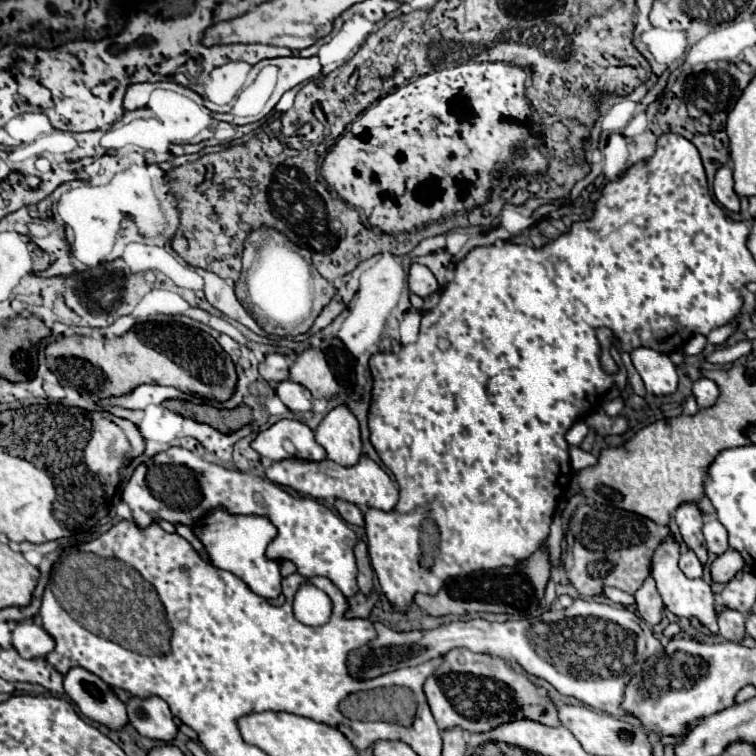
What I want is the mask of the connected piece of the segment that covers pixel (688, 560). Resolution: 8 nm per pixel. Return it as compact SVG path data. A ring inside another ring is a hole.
M686 550L682 556L680 556L680 562L678 562L680 570L688 576L688 578L702 578L702 564L700 560L694 556L694 552Z

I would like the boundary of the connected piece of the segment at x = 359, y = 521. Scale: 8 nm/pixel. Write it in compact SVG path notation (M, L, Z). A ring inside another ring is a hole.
M336 500L336 510L338 510L338 514L340 514L346 522L350 522L350 524L354 524L354 526L364 526L364 516L362 516L362 512L358 510L358 506L354 506L354 504L350 504L350 502Z

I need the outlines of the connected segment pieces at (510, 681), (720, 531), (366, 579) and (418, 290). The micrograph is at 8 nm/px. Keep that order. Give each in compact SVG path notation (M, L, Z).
M454 648L444 656L444 664L426 680L424 694L440 730L462 728L472 734L490 732L506 722L534 720L544 726L560 726L558 710L546 688L516 672L506 660L490 654L476 654L468 648Z
M708 518L704 522L704 538L706 538L706 546L708 552L720 556L728 550L728 536L726 536L726 528L716 520L716 518Z
M356 556L356 564L358 564L358 588L362 594L370 594L374 584L374 570L370 568L368 556Z
M412 264L410 266L408 286L420 298L426 298L426 296L430 296L432 292L438 290L438 282L436 282L434 274L426 266L422 266L422 264Z

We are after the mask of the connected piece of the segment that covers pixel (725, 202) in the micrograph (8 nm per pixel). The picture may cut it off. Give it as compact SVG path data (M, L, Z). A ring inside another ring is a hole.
M722 166L716 172L714 196L724 208L728 208L732 212L740 210L740 200L738 200L738 196L734 196L734 180L732 180L732 172L730 172L728 166Z

